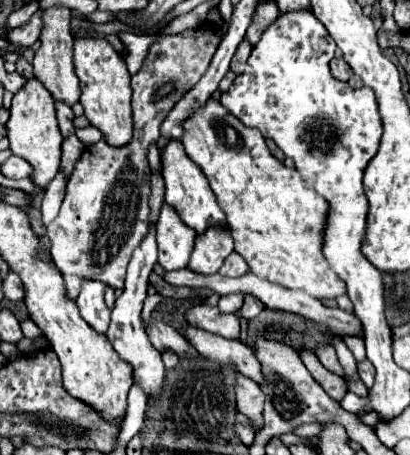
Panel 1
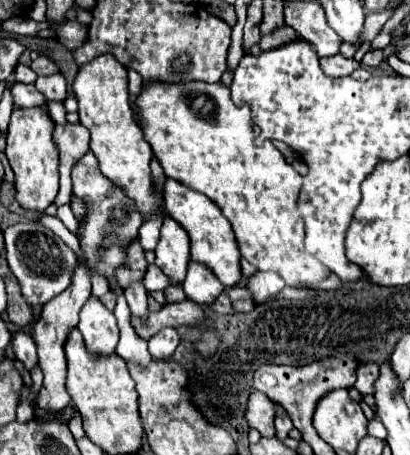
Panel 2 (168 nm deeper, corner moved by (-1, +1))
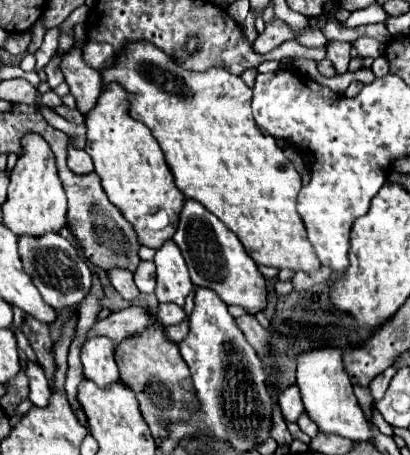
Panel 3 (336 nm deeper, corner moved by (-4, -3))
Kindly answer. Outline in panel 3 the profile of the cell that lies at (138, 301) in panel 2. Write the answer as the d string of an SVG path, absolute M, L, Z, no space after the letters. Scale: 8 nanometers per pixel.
M115 268L115 270L109 272L109 278L111 278L113 288L123 296L123 300L133 302L139 296L139 290L137 290L137 286L133 282L133 274L129 270Z

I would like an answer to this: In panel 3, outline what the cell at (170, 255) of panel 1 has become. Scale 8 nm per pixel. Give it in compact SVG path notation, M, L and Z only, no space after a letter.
M167 240L155 254L157 266L157 288L159 302L175 302L183 306L185 296L193 290L187 264L173 240Z

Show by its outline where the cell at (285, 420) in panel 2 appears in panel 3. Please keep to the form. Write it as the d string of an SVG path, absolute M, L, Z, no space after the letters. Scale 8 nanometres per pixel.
M293 384L289 388L285 388L279 396L279 406L281 406L281 414L287 422L297 422L297 418L303 414L303 402L301 402L301 394L299 388Z

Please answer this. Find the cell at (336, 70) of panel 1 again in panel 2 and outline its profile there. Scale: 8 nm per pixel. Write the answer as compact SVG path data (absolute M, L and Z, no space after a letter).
M342 54L330 56L330 58L320 58L320 68L324 70L326 76L350 76L360 64L356 60L348 60Z

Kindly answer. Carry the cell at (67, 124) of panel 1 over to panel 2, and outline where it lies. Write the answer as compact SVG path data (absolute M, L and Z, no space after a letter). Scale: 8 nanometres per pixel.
M42 76L36 80L36 86L40 86L40 92L44 92L46 100L64 100L66 98L66 80L64 76Z

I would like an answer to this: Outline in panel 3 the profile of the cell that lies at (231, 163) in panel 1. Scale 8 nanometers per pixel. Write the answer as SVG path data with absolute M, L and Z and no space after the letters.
M131 44L121 56L117 56L117 64L103 70L101 76L105 84L119 82L127 92L133 94L129 114L153 132L155 140L165 152L175 186L187 198L201 202L223 224L227 224L227 228L237 234L247 254L257 264L279 270L301 270L307 274L315 274L321 268L321 262L307 240L303 220L295 210L295 198L301 190L301 176L277 146L275 138L257 128L251 116L251 88L239 76L233 76L225 68L211 68L207 72L183 70L153 44Z

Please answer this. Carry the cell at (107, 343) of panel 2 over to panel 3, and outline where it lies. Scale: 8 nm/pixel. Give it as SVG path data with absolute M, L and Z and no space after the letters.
M105 336L89 338L81 348L83 374L99 386L107 386L119 380L119 370L115 364L115 342Z

